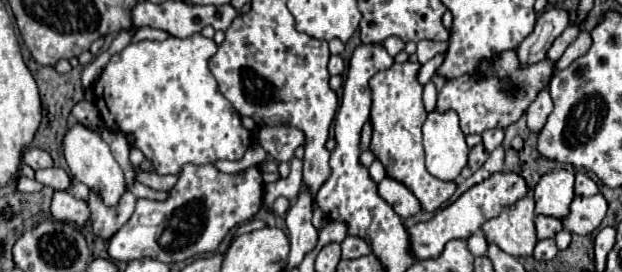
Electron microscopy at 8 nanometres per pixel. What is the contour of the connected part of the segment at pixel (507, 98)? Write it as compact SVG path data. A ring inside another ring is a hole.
M513 50L503 52L495 60L483 62L477 78L465 74L461 78L445 82L437 98L437 110L439 112L455 110L459 114L463 134L481 134L483 130L489 128L507 128L509 124L521 118L521 114L535 100L539 90L547 84L551 74L553 74L553 62L549 60L537 62L535 66L519 68L519 60L515 58L515 52Z

